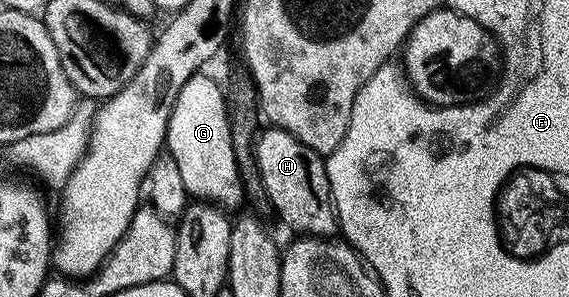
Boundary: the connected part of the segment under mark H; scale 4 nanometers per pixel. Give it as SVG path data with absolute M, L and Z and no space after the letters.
M268 125L265 128L254 140L254 154L263 194L268 194L277 217L300 237L335 236L338 231L336 207L332 204L325 156L302 145L298 137L286 133L281 127Z

